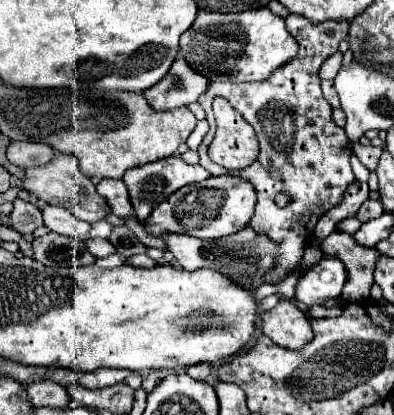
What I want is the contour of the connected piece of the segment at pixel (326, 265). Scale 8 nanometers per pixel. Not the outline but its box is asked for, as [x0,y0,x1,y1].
[296,257,348,305]

